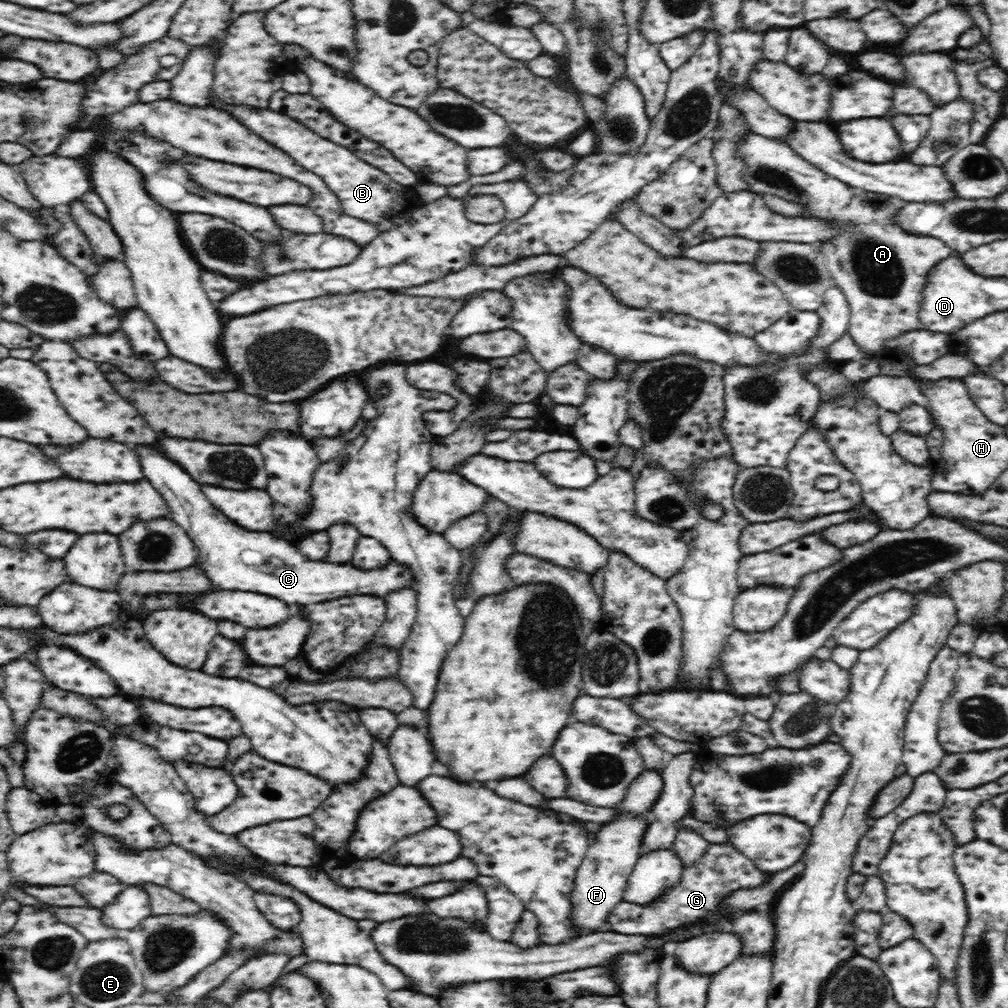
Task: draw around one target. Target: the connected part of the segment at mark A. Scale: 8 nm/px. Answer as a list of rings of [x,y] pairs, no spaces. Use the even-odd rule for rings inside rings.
[[[750,132],[736,145],[738,145],[737,156],[746,164],[742,177],[748,182],[748,190],[760,195],[776,195],[781,199],[802,203],[804,205],[802,215],[830,219],[842,225],[840,234],[828,242],[820,243],[820,248],[824,253],[826,267],[830,271],[831,278],[835,280],[849,302],[851,315],[847,334],[860,347],[866,361],[880,362],[881,375],[914,379],[913,369],[917,366],[914,360],[902,349],[888,347],[887,340],[902,336],[904,332],[922,330],[922,321],[918,317],[918,312],[920,312],[922,292],[926,286],[928,274],[940,260],[948,258],[952,250],[936,238],[908,234],[895,223],[895,214],[902,206],[906,206],[904,200],[894,198],[894,196],[880,196],[880,194],[864,192],[860,188],[848,186],[841,180],[828,176],[819,168],[814,168],[814,165],[803,160],[788,143]]]

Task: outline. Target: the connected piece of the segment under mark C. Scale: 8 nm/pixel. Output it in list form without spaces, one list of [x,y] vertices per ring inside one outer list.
[[[155,443],[142,444],[139,446],[140,448],[138,448],[138,452],[140,452],[140,465],[142,465],[142,470],[144,470],[142,473],[144,473],[144,476],[148,478],[148,482],[152,482],[152,486],[156,488],[157,492],[160,492],[161,497],[164,498],[164,501],[168,504],[170,518],[173,521],[176,521],[176,523],[178,523],[188,533],[190,539],[194,541],[196,551],[198,551],[198,557],[196,558],[196,564],[194,565],[198,565],[200,569],[204,569],[204,571],[206,571],[206,575],[212,579],[212,588],[210,588],[210,590],[206,590],[206,593],[219,590],[257,592],[263,595],[268,594],[268,596],[274,596],[274,598],[282,600],[282,602],[285,602],[291,606],[294,604],[302,604],[303,606],[307,606],[324,602],[324,600],[334,600],[334,598],[340,598],[342,596],[354,596],[356,594],[368,594],[384,597],[390,594],[390,592],[396,592],[400,590],[400,588],[408,588],[408,586],[415,584],[415,576],[412,569],[407,564],[396,561],[396,559],[392,559],[385,567],[370,570],[360,570],[360,568],[356,568],[356,566],[352,566],[352,564],[344,564],[344,566],[342,566],[342,564],[332,564],[332,562],[314,562],[314,560],[306,560],[306,558],[300,554],[300,550],[298,550],[296,546],[292,546],[290,542],[286,542],[286,540],[282,540],[282,538],[272,536],[271,531],[250,531],[228,519],[224,513],[220,512],[218,508],[208,502],[208,498],[206,498],[206,496],[204,496],[204,492],[200,490],[200,484],[196,484],[196,482],[190,478],[190,474],[184,472],[184,468],[182,468],[176,461],[170,460],[167,456],[164,456],[163,452],[159,451],[159,448],[154,448]]]

